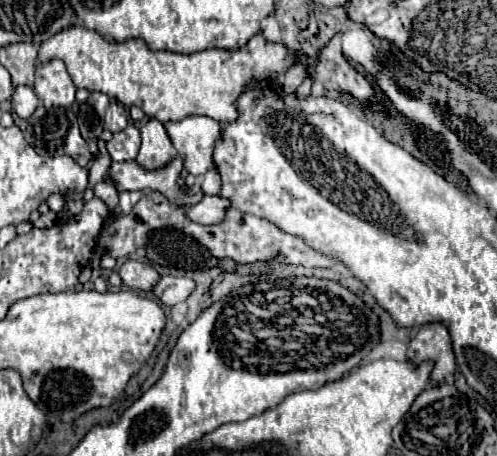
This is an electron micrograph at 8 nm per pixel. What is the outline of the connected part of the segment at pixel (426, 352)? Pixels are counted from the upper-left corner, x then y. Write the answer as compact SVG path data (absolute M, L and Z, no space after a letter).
M427 324L421 326L417 336L409 342L407 360L419 366L421 362L431 360L431 384L445 384L457 370L451 338L443 324Z

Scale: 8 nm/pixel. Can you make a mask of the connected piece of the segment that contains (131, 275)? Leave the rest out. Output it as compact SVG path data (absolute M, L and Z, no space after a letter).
M125 260L121 268L117 270L123 284L131 290L151 292L151 288L159 280L159 272L150 262L137 262L137 260Z

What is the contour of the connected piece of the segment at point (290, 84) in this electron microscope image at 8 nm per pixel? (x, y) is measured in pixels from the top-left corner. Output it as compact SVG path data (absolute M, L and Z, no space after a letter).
M293 64L293 66L287 70L287 74L281 78L281 88L283 88L283 92L293 92L307 76L309 76L309 72L307 72L307 68L305 68L303 64Z

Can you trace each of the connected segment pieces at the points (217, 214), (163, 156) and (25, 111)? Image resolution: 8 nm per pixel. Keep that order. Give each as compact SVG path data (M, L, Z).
M203 196L199 204L189 206L187 216L199 224L217 224L225 218L227 208L229 208L229 200L221 196Z
M149 120L141 126L141 150L137 154L137 164L145 170L159 170L165 168L177 152L159 120Z
M17 86L15 88L13 108L19 114L19 118L29 118L37 106L39 106L39 98L35 96L31 86Z

